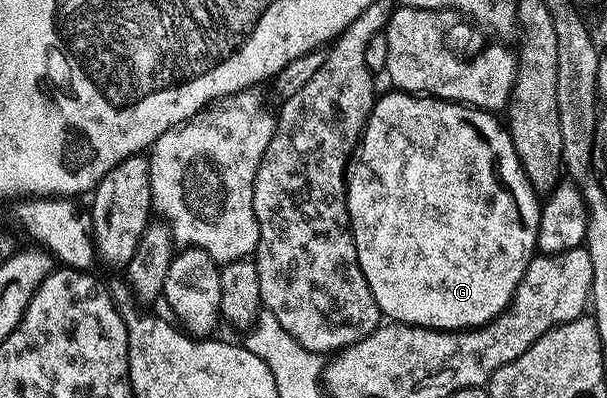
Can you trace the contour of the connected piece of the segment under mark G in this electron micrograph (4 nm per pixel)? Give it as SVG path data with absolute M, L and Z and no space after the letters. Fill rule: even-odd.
M392 89L389 92L389 95L381 94L372 107L346 172L348 223L352 226L358 265L362 265L366 285L370 285L370 293L374 293L374 301L385 320L411 327L432 327L435 331L463 331L481 327L508 308L530 261L537 254L538 221L542 206L538 192L530 185L518 161L518 153L507 126L501 120L499 123L493 112L481 111L479 107L470 107L466 103L450 103L447 99L413 95L407 91Z

